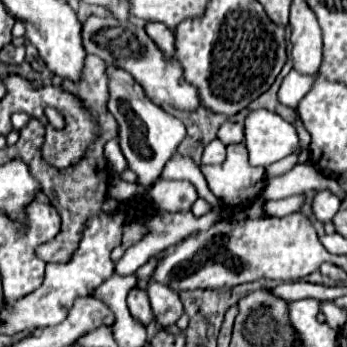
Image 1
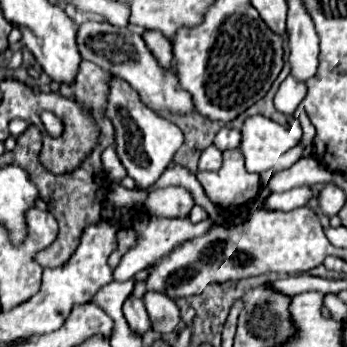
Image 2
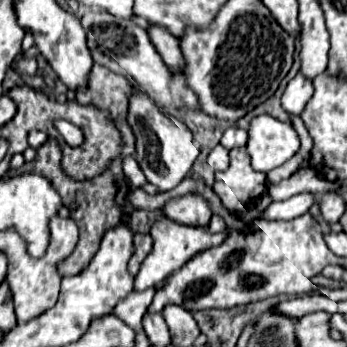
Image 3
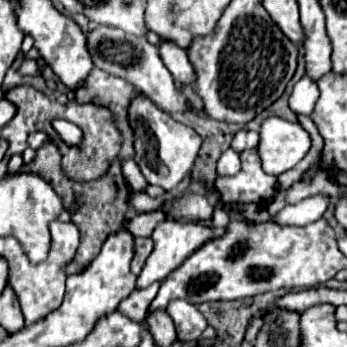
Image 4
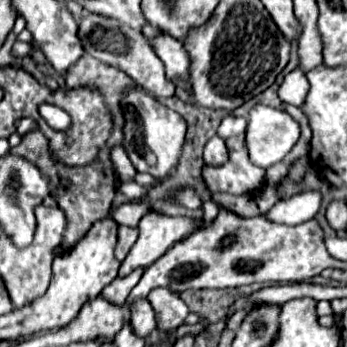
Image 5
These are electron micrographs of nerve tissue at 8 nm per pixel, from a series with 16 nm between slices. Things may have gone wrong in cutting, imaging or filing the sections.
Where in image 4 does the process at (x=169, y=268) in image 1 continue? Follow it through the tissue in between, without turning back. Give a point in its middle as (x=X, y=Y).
(x=249, y=259)

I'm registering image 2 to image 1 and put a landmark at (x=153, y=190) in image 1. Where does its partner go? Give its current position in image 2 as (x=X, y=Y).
(x=149, y=196)

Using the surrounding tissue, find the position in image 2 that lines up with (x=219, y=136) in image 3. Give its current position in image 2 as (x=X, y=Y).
(x=213, y=136)

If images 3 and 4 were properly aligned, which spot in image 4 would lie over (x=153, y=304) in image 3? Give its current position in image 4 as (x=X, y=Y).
(x=156, y=299)

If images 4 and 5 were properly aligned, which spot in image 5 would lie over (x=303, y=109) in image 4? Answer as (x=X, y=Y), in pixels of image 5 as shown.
(x=291, y=100)

